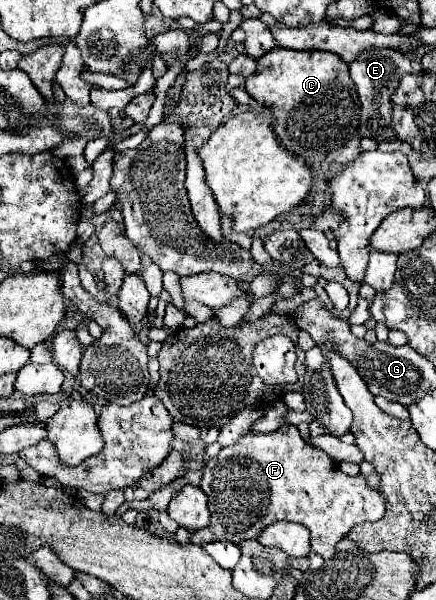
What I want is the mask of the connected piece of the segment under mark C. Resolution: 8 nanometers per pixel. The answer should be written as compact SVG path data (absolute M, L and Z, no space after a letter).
M275 47L257 59L257 73L245 79L245 91L273 111L273 129L281 145L309 165L345 145L359 127L359 97L347 63L325 51L293 51Z

